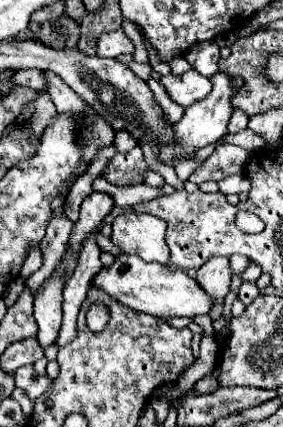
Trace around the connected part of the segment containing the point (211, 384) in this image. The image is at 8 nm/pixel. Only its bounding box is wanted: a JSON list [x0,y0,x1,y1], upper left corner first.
[193,373,220,394]

